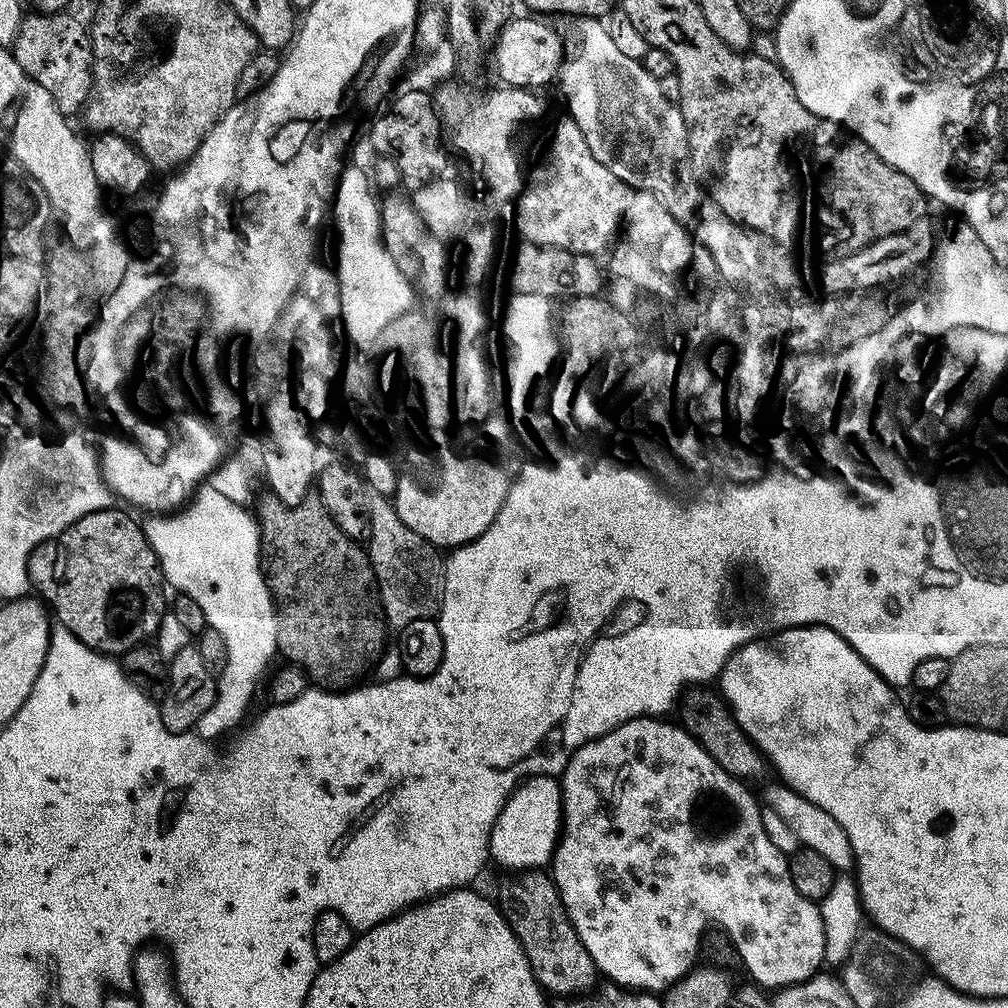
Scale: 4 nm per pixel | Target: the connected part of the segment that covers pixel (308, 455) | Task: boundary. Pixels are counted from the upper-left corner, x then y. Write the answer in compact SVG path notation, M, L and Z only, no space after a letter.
M277 394L266 405L264 416L264 441L265 466L262 473L263 479L268 479L267 491L277 496L283 504L305 503L304 496L314 484L314 477L318 472L315 464L318 445L314 435L313 421L308 421L308 416L296 405L292 396Z

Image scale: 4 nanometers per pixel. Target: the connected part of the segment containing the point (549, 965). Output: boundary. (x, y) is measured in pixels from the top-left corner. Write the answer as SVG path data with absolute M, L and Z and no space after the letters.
M529 870L507 878L500 888L498 907L524 947L541 989L552 998L576 998L587 993L598 980L596 963L582 946L551 875L544 870Z

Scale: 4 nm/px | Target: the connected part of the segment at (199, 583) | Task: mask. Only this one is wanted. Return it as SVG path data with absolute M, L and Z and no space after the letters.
M212 482L201 483L179 510L171 514L149 515L142 527L158 558L163 579L169 585L172 583L177 593L194 598L194 602L202 606L202 614L206 614L208 627L218 630L218 634L222 634L222 642L226 642L226 666L216 682L216 697L210 710L198 718L194 729L201 740L216 742L219 736L226 735L243 718L252 702L256 682L272 656L277 655L276 606L260 569L260 530L256 518L245 505L233 502L225 489L223 492L208 483Z

